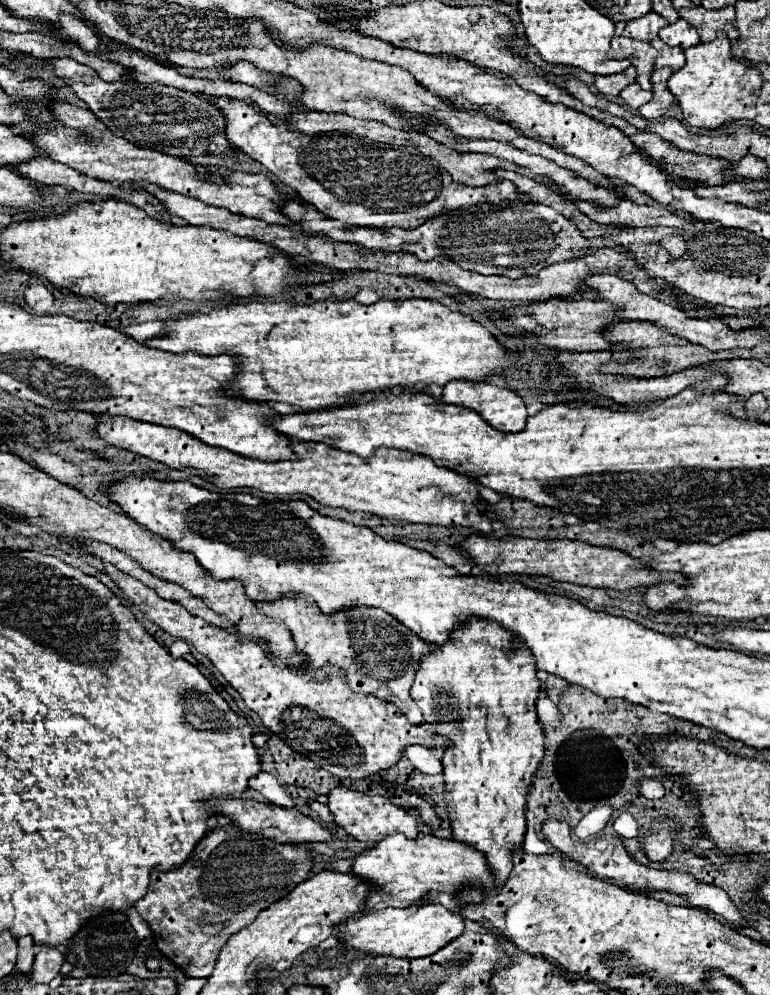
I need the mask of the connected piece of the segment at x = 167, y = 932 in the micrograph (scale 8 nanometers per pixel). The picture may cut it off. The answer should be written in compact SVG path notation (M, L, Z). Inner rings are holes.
M228 822L228 828L218 826L214 828L192 852L192 858L178 870L172 872L152 872L148 894L136 902L136 910L148 922L152 930L152 938L156 948L182 970L188 978L208 978L212 974L216 956L222 944L242 930L244 926L252 924L254 918L274 904L276 900L284 898L288 892L296 888L296 884L304 882L312 870L314 854L296 844L282 844L260 834L250 834L240 830L236 824Z

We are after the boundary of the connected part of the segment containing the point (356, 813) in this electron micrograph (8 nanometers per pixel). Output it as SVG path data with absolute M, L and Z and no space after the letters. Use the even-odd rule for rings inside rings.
M340 786L328 794L328 808L336 816L336 824L340 828L344 828L352 838L362 840L362 842L380 842L388 834L394 834L394 832L402 832L406 838L418 836L416 816L408 814L404 808L394 806L384 796L370 796L370 794L356 792L356 790L350 790L346 786Z

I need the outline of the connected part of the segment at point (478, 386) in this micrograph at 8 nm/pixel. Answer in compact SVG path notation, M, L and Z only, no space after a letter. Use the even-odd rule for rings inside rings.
M452 380L452 384L444 386L444 394L442 394L442 402L444 404L456 404L456 406L464 406L468 410L478 412L492 428L500 430L500 432L520 432L526 426L526 406L524 400L508 390L508 388L500 388L494 384L486 384L486 382L464 382L464 380Z

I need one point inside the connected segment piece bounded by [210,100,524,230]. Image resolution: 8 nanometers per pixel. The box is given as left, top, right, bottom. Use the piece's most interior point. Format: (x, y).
(351, 179)

